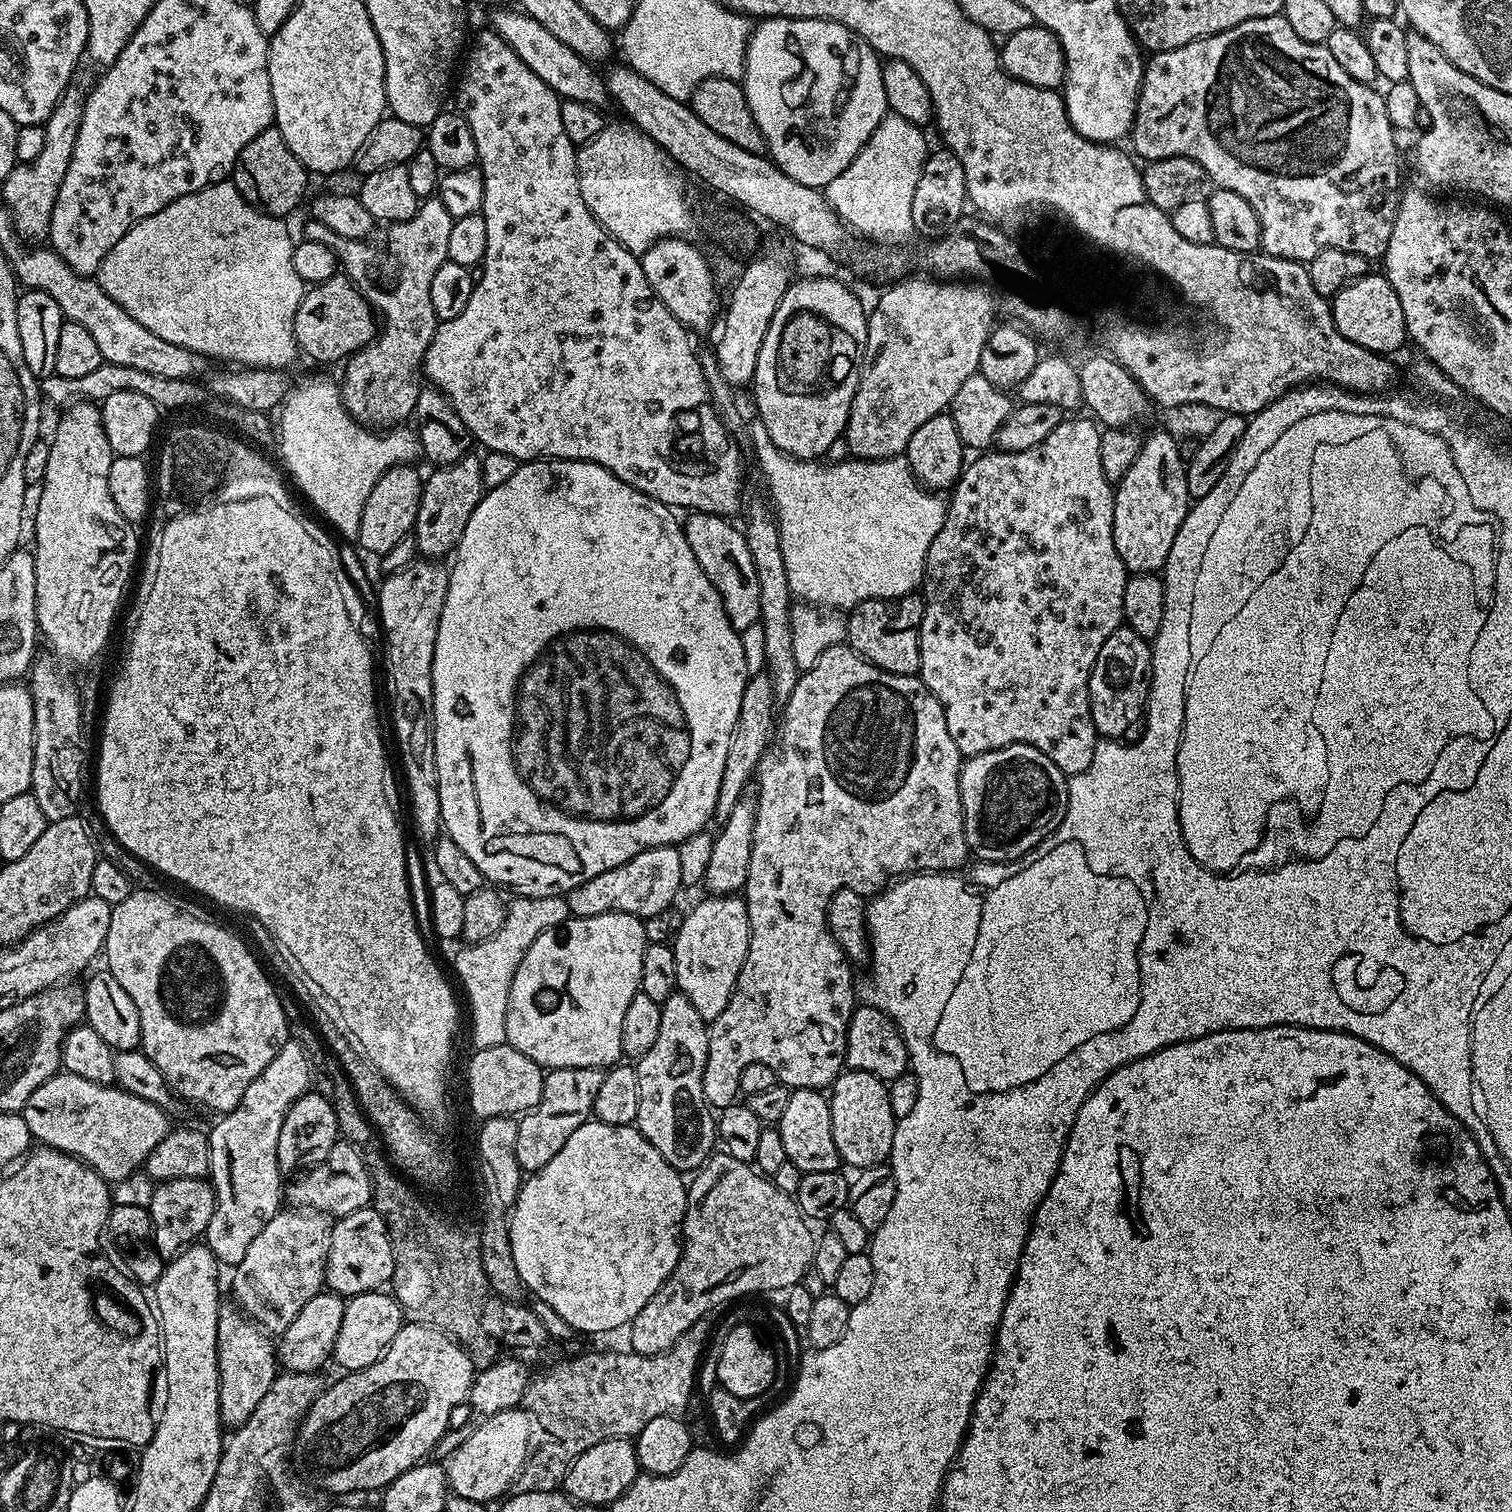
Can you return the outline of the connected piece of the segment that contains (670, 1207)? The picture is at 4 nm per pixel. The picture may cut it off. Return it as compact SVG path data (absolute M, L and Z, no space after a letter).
M592 1118L588 1123L578 1126L570 1138L566 1138L566 1146L546 1162L537 1172L531 1173L521 1183L520 1192L516 1196L516 1202L510 1209L508 1220L510 1246L513 1248L514 1266L525 1289L535 1299L546 1302L546 1306L554 1306L570 1326L578 1334L584 1332L612 1332L615 1328L631 1325L632 1319L654 1298L654 1294L663 1284L668 1281L668 1276L674 1270L674 1266L680 1261L680 1249L682 1247L682 1233L684 1231L684 1215L688 1209L688 1189L686 1180L681 1173L677 1172L650 1142L634 1126L606 1126L601 1120Z

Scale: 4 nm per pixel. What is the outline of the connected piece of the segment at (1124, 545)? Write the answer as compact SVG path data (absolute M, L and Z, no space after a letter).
M1158 430L1140 445L1138 459L1115 485L1114 546L1129 573L1159 573L1168 561L1170 546L1190 507L1186 486L1186 464L1179 457L1178 441Z

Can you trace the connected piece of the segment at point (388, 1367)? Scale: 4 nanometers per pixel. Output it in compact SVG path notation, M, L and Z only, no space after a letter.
M401 1323L398 1334L394 1334L390 1346L384 1351L384 1355L378 1358L378 1362L374 1362L369 1368L344 1374L344 1377L337 1384L332 1384L329 1388L327 1385L321 1391L320 1397L312 1403L310 1410L304 1416L304 1420L298 1425L294 1445L295 1451L304 1455L304 1460L308 1463L313 1478L328 1492L372 1492L375 1488L383 1490L387 1488L390 1482L394 1482L394 1478L398 1478L406 1470L410 1470L414 1465L421 1463L427 1457L424 1455L435 1449L436 1443L442 1439L453 1423L452 1411L459 1404L463 1405L467 1401L468 1386L472 1383L473 1375L472 1357L468 1355L464 1345L458 1340L453 1340L443 1328L431 1328L428 1324Z

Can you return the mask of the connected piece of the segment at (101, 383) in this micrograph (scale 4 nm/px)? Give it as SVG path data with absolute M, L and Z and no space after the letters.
M100 364L90 374L82 378L62 378L58 375L45 376L39 381L43 399L52 404L67 406L76 404L80 400L102 402L110 398L110 394L119 394L122 390L134 390L134 394L146 394L150 402L154 402L157 408L192 408L200 404L206 397L206 388L203 383L195 379L183 380L182 378L162 378L158 374L146 374L143 370L133 370L130 366L118 366L117 364Z

